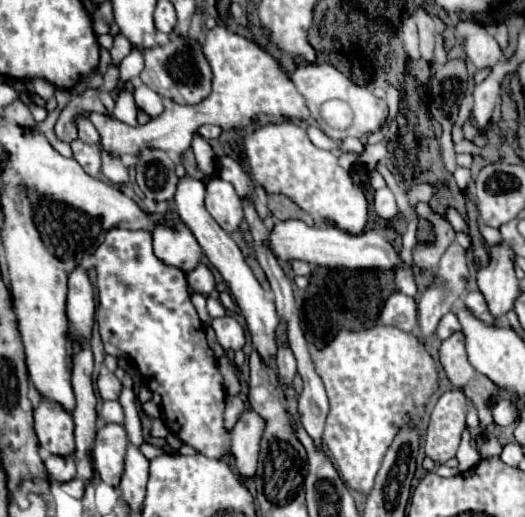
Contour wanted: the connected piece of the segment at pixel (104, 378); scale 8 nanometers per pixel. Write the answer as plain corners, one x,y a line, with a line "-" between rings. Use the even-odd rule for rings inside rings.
102,373
96,381
98,385
98,393
102,399
118,399
120,391
122,391
122,383
118,381
118,377
114,373

